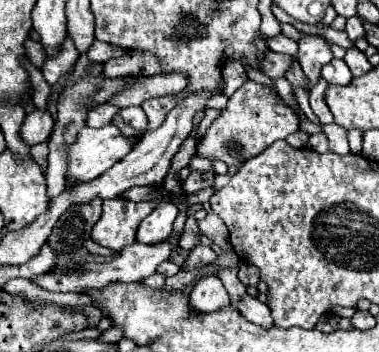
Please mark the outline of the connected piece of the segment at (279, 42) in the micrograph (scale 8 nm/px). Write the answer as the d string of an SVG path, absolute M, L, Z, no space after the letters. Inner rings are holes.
M284 35L272 37L272 39L268 41L268 47L270 47L270 51L286 53L286 55L292 55L292 57L296 57L296 53L298 53L298 43L296 43L294 39L284 37Z

